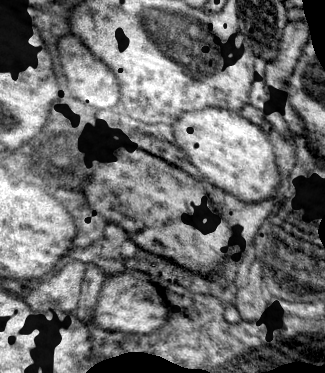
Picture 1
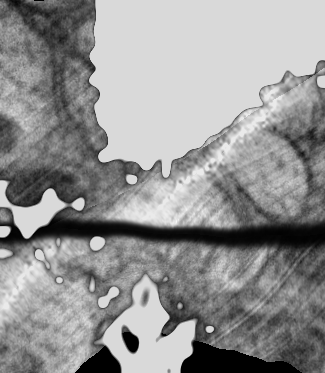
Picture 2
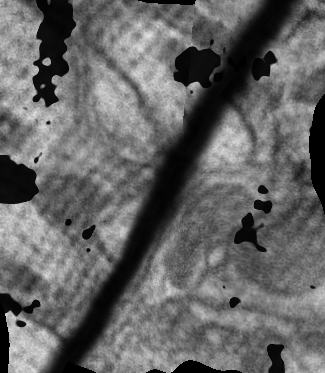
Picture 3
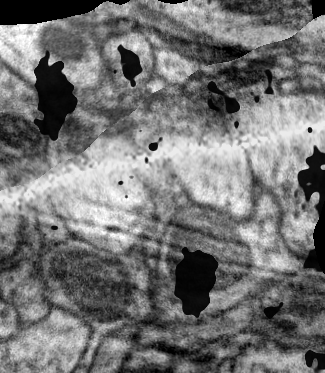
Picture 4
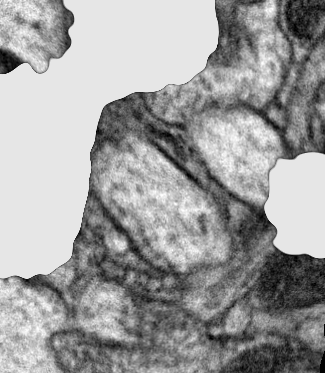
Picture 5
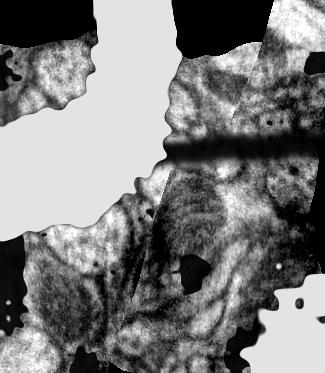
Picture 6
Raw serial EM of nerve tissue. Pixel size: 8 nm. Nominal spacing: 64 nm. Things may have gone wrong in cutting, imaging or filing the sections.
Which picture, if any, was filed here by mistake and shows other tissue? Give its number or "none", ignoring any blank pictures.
none

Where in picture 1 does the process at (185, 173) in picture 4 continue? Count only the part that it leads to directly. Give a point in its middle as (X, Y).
(232, 152)

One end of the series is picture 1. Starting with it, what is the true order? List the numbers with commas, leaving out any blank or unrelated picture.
1, 5, 2, 3, 6, 4

